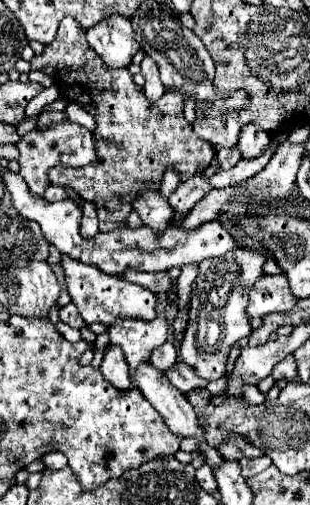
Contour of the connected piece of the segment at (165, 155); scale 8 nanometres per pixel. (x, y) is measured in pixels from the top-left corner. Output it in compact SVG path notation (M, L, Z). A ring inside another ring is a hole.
M63 17L57 37L53 39L51 45L45 45L45 49L31 59L31 69L43 69L51 65L55 69L55 85L59 85L59 93L69 101L69 103L79 103L89 115L95 119L95 131L93 131L93 141L95 141L95 151L97 151L97 163L83 165L83 167L65 167L57 165L49 173L49 181L55 185L65 185L71 187L77 195L81 195L85 201L93 203L97 207L97 219L99 221L125 221L131 213L131 203L137 199L141 191L149 185L161 185L163 173L167 167L173 167L179 173L181 181L191 179L197 171L203 171L209 167L211 159L215 157L215 151L211 145L207 145L203 139L195 137L191 125L187 123L183 115L183 105L185 105L185 95L179 93L177 89L167 89L159 103L147 101L143 89L139 89L129 73L129 69L111 69L103 61L99 61L99 55L89 47L85 39L85 29L73 19L73 17Z

